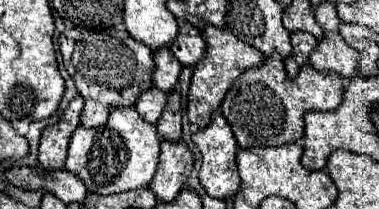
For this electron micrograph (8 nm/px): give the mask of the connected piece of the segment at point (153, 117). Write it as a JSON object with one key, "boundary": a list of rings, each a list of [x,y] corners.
{"boundary":[[[151,88],[145,94],[141,94],[141,98],[135,104],[135,110],[141,114],[145,122],[157,124],[165,110],[165,104],[167,104],[167,94],[157,88]]]}

